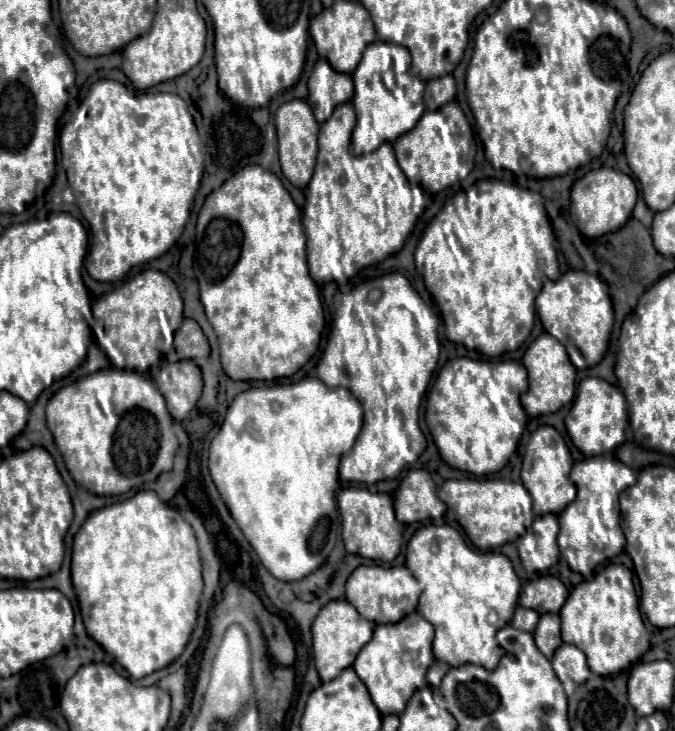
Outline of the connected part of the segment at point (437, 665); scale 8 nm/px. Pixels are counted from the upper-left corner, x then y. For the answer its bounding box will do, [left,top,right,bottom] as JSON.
[426,662,448,688]

